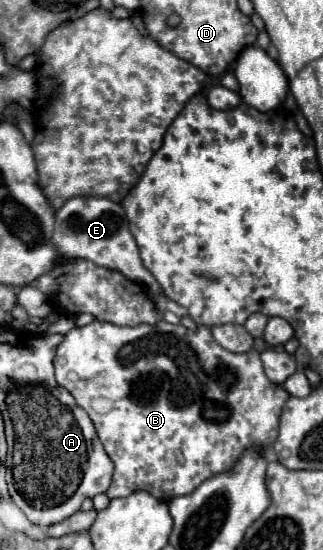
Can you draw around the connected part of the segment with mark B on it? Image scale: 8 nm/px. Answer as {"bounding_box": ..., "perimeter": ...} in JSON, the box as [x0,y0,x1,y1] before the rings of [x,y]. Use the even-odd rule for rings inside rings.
{"bounding_box":[54,320,290,500],"perimeter":[[[94,320],[94,322],[86,324],[86,326],[76,326],[64,336],[62,344],[58,346],[56,356],[54,356],[54,370],[56,370],[56,382],[62,388],[66,388],[76,398],[76,404],[82,410],[88,412],[90,420],[96,426],[98,438],[104,444],[104,450],[108,452],[110,460],[114,462],[112,486],[106,492],[110,498],[128,496],[132,492],[144,490],[144,492],[150,492],[158,500],[170,500],[170,498],[194,492],[204,480],[208,480],[208,478],[212,478],[212,476],[216,476],[220,472],[230,470],[232,464],[240,458],[244,448],[248,448],[248,446],[264,446],[264,448],[268,448],[276,440],[280,412],[282,412],[284,402],[290,396],[280,384],[274,384],[274,382],[270,382],[266,378],[262,362],[260,362],[260,356],[258,356],[256,350],[250,350],[250,352],[244,352],[244,354],[234,354],[234,352],[224,350],[214,340],[214,336],[212,336],[208,326],[198,326],[196,330],[188,330],[182,324],[168,324],[164,320],[160,320],[160,322],[152,324],[152,326],[150,324],[116,326],[112,322],[100,322],[100,320]]]}

